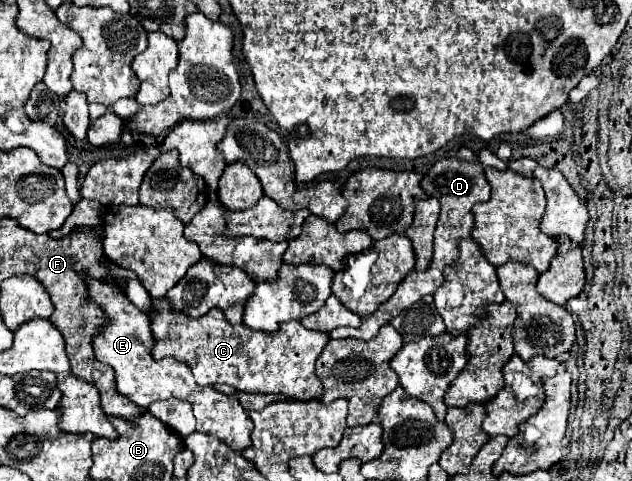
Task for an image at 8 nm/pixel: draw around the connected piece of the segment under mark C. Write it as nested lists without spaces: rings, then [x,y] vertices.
[[[152,297],[152,303],[156,305],[156,317],[150,317],[150,329],[154,337],[152,357],[154,359],[176,357],[182,363],[192,363],[194,365],[192,371],[198,385],[226,383],[246,393],[280,393],[300,401],[318,399],[320,393],[324,393],[322,381],[320,377],[316,377],[316,359],[320,357],[324,345],[330,339],[328,333],[312,333],[310,329],[304,329],[300,321],[286,321],[280,325],[276,333],[264,333],[264,331],[254,331],[244,323],[232,327],[224,317],[224,313],[220,313],[220,309],[210,309],[200,319],[192,319],[186,313],[178,313],[176,309],[172,309],[172,303],[166,297],[160,299]]]

